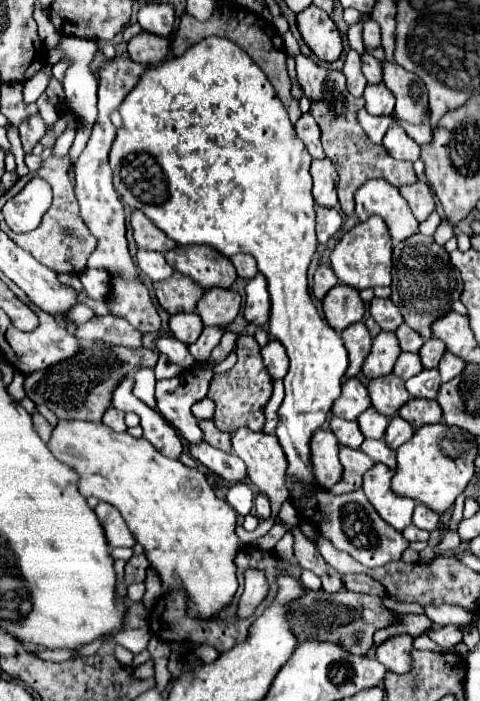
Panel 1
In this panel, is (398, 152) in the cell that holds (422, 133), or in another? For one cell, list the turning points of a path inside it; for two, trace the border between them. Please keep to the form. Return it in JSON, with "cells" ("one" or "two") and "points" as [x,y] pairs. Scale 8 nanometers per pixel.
{"cells":"two","points":[[401,122],[403,130],[408,134],[408,137],[410,137],[410,139],[413,139],[419,146],[421,146]]}

